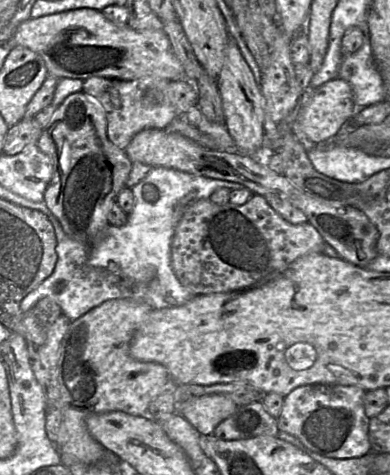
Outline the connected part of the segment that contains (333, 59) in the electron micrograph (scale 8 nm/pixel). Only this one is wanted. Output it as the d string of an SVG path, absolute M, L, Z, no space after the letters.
M331 22L330 38L322 65L311 80L311 86L318 88L329 80L338 78L340 66L343 60L342 38L345 35L342 26L336 28L336 23Z

